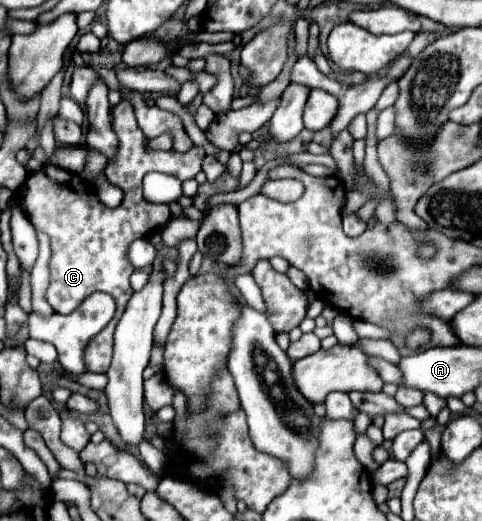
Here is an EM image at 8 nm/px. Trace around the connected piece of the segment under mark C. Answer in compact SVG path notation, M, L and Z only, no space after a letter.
M120 101L112 109L112 127L120 135L120 147L116 159L108 163L104 173L112 184L124 189L124 201L120 207L110 209L102 205L96 193L86 187L78 175L58 167L42 167L40 171L28 175L24 187L16 195L20 209L28 215L28 219L44 233L52 233L52 283L46 297L52 309L56 313L68 315L94 291L110 293L116 299L114 319L86 347L86 367L92 373L108 371L114 329L126 309L130 295L134 293L128 281L134 271L126 255L130 243L138 237L144 237L152 229L162 229L172 217L168 205L150 203L142 197L142 177L150 171L158 171L178 179L194 179L204 159L204 151L200 147L192 147L186 153L148 149L148 137L138 127L134 109L128 101Z

